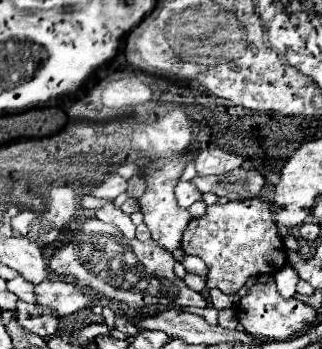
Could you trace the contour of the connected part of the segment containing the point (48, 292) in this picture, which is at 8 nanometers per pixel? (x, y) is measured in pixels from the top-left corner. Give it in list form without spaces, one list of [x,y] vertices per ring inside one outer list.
[[[49,280],[35,286],[37,304],[57,312],[57,316],[69,316],[93,304],[93,296],[87,294],[79,284],[67,280]]]

